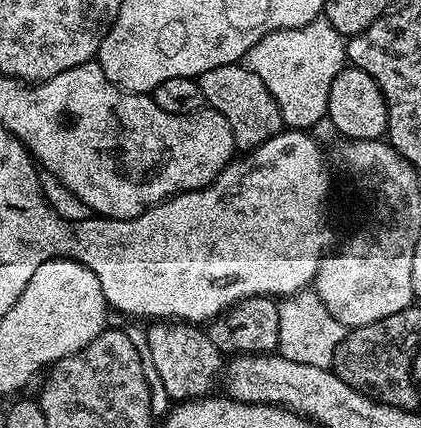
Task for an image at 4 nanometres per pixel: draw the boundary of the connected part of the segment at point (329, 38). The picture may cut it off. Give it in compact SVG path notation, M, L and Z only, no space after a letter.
M319 18L303 28L285 28L269 32L246 53L244 63L255 72L260 82L264 82L264 86L268 86L272 98L278 103L283 125L290 130L310 130L313 129L313 124L327 119L326 107L330 83L336 78L336 74L342 72L347 63L346 40L326 19Z

